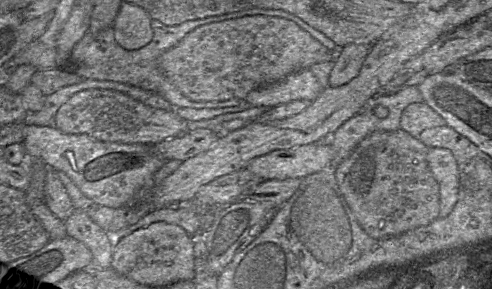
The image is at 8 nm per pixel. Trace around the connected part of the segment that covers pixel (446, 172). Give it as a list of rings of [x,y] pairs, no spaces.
[[[431,148],[427,153],[428,167],[439,184],[440,218],[453,210],[459,193],[459,170],[452,153],[447,149]]]

